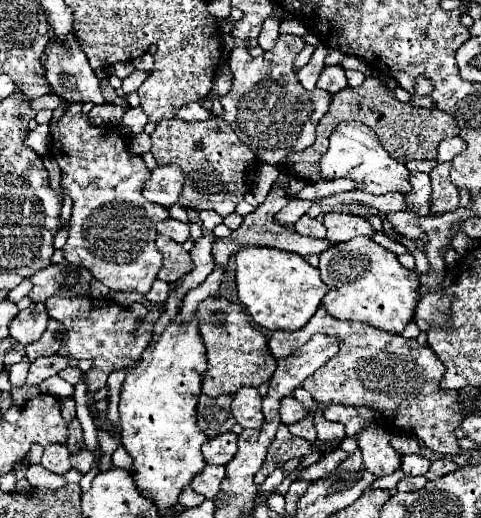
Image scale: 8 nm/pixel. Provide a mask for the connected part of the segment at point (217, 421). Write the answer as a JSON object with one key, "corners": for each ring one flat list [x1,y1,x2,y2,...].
{"corners":[[200,395,198,401,198,427,200,431,206,433,208,439,214,439,222,433,228,433,234,425,236,419,232,417,232,397,230,395,220,395,220,397,208,397]]}

